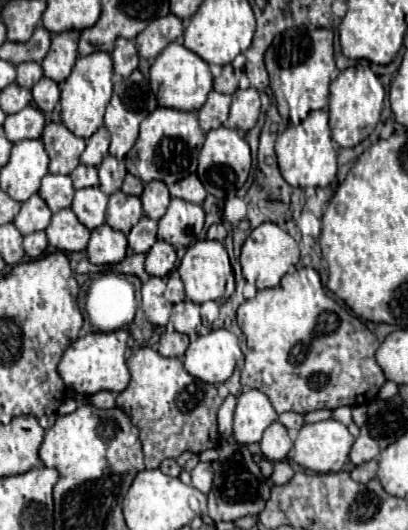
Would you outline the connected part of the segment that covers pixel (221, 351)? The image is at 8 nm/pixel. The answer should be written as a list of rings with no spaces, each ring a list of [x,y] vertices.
[[[215,329],[207,335],[199,335],[187,349],[183,365],[185,369],[205,383],[225,383],[241,357],[239,339],[227,329]]]

